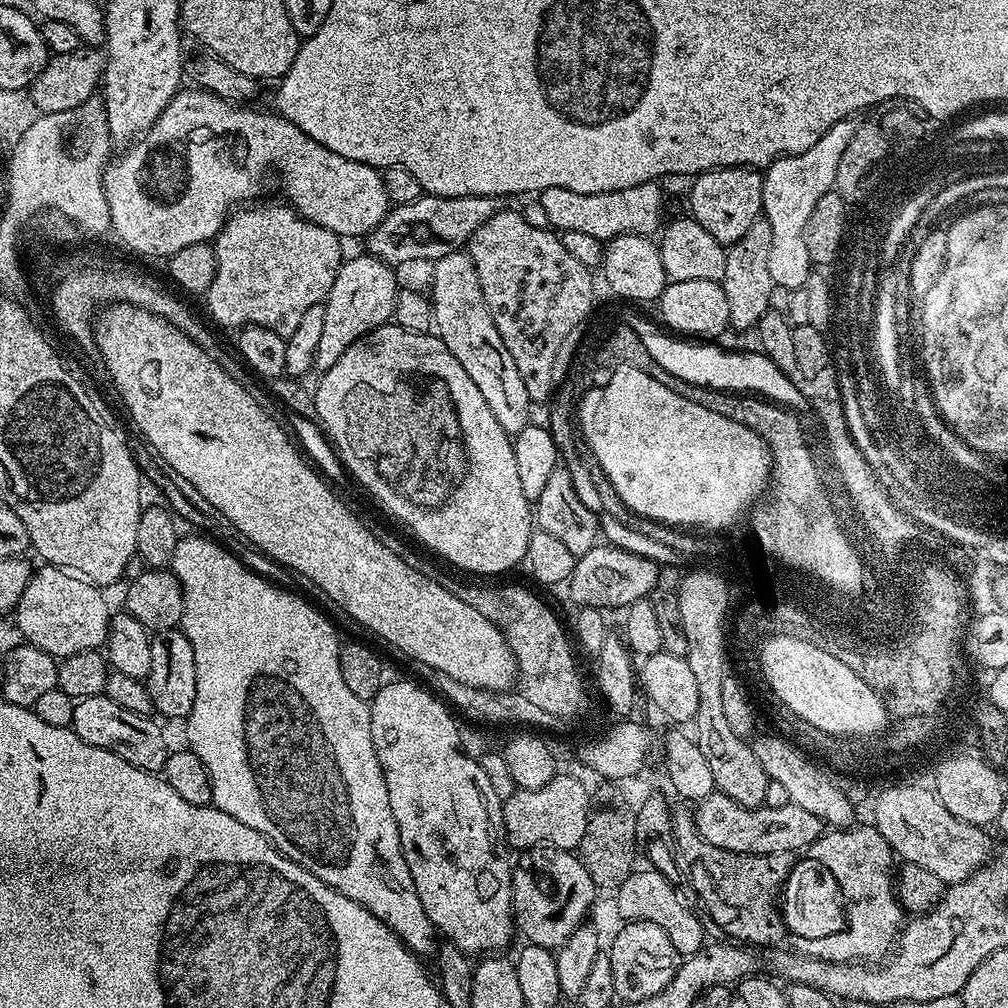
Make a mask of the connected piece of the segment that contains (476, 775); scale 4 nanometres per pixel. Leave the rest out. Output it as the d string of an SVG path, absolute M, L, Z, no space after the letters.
M408 680L381 683L378 694L370 701L370 711L372 741L386 778L390 810L394 814L402 854L426 918L430 918L433 929L445 941L465 954L499 953L504 950L500 948L507 946L512 932L514 936L512 868L504 857L505 845L497 821L496 824L492 821L494 800L489 795L491 786L485 771L476 758L468 757L460 749L460 732L456 729L456 720L451 716L453 713L449 705L427 687L419 688Z

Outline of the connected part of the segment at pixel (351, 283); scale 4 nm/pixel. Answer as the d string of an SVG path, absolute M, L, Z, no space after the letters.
M361 254L353 260L345 259L334 278L334 286L323 301L326 310L326 322L322 325L322 338L318 338L318 346L314 357L314 368L323 374L346 354L346 350L357 340L364 339L375 328L382 328L392 320L392 311L396 301L398 283L393 265L385 264L376 256Z

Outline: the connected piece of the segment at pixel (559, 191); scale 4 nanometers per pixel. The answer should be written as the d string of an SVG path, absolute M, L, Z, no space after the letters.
M649 182L602 194L578 194L562 186L550 186L538 193L538 200L545 218L549 220L547 223L556 230L582 230L605 242L616 236L651 237L661 227L660 220L656 217L656 203L664 196L660 186L659 183Z

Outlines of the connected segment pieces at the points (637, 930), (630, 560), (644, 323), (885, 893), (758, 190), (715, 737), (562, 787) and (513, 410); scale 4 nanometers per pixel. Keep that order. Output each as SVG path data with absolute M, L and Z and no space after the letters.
M629 920L616 932L612 949L606 952L610 974L614 974L614 990L621 1001L645 1000L664 989L678 967L678 953L666 938L662 926L645 920Z
M597 544L590 551L586 551L582 556L577 557L574 568L566 580L568 586L568 596L576 603L577 607L592 607L598 609L608 609L612 606L625 608L633 604L636 600L643 599L652 588L652 582L656 568L648 559L638 558L637 555L627 554L609 544Z
M636 312L626 316L630 330L634 330L634 334L642 338L642 346L650 350L650 358L654 358L654 362L658 362L662 370L670 370L674 378L682 378L686 382L695 384L705 384L708 388L722 388L741 394L759 394L773 402L777 400L780 390L784 388L784 379L788 375L768 356L764 354L743 356L740 352L723 352L722 349L715 348L712 345L715 343L712 342L693 342L688 338L677 338L665 331L655 319L653 320L647 320Z
M856 827L821 831L820 837L810 846L810 856L829 871L840 888L842 912L846 920L848 916L848 925L839 929L840 956L845 956L849 962L860 960L856 952L871 952L874 958L883 957L906 920L905 909L894 891L892 847L876 827Z
M747 166L739 168L714 168L710 172L701 172L691 181L692 184L692 212L691 219L700 223L702 230L714 234L718 242L725 246L731 246L754 226L756 220L761 219L764 210L764 177L759 171Z
M700 676L698 708L696 717L690 722L691 727L696 727L696 745L706 757L710 774L714 774L715 791L734 798L734 802L744 805L745 808L763 805L769 778L762 770L762 762L758 762L751 743L745 737L734 734L734 730L730 730L730 722L726 722L726 714L722 710L721 686L721 679L715 676Z
M557 774L541 788L516 790L508 800L503 801L502 808L504 808L502 828L509 845L512 843L516 848L529 847L528 849L533 846L551 846L576 850L579 849L582 834L586 830L590 811L590 788L572 776Z
M457 250L435 261L433 268L430 299L440 341L462 362L462 370L470 374L482 398L486 398L490 414L498 418L498 426L510 434L520 432L530 422L528 411L533 411L534 405L526 394L526 382L522 382L518 366L514 366L514 358L510 358L510 350L506 350L506 342L502 342L492 311L486 306L474 262L467 251Z

